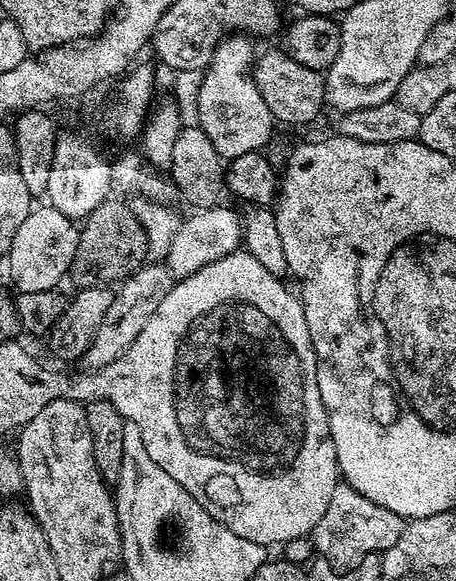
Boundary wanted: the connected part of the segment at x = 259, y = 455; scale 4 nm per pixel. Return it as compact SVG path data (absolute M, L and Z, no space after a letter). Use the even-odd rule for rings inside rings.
M235 252L214 262L207 269L196 272L192 278L181 278L171 288L170 294L164 296L164 304L156 308L154 318L148 320L144 332L140 332L138 341L130 345L130 349L115 360L113 366L106 366L94 382L98 389L97 397L112 403L116 412L127 419L136 428L140 428L140 436L146 440L146 451L180 488L187 490L195 498L203 510L209 512L224 528L232 528L236 536L244 536L244 540L252 540L256 544L273 548L277 542L294 542L298 534L309 535L314 526L324 516L324 508L330 503L331 489L340 482L338 473L338 457L336 448L330 441L330 425L328 416L322 408L320 392L314 384L314 349L312 336L306 332L304 310L297 293L290 294L283 279L275 277L257 262L256 257L247 252Z

